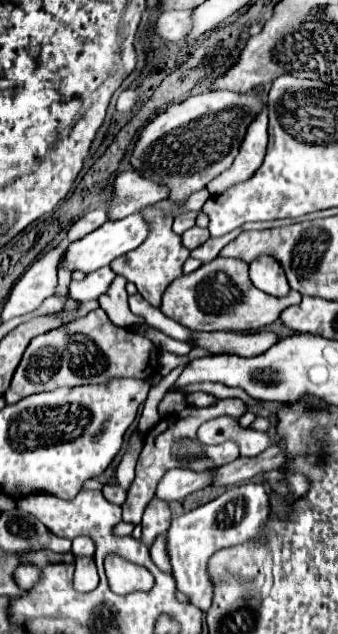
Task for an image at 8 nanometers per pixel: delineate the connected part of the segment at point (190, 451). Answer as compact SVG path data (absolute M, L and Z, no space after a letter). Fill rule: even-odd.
M217 399L217 403L213 403L209 407L191 407L191 405L187 405L183 411L161 419L149 433L145 433L143 451L137 459L135 481L133 481L133 485L127 493L127 501L123 503L123 521L133 523L133 525L141 523L143 511L155 495L155 487L157 487L159 479L169 469L183 467L183 469L191 469L191 471L211 471L211 469L217 469L219 465L227 465L233 459L237 459L239 449L237 449L235 443L225 443L225 445L217 445L217 447L203 445L197 439L197 429L199 429L201 423L205 423L213 417L221 417L221 415L241 417L243 411L247 411L247 405L241 399Z

